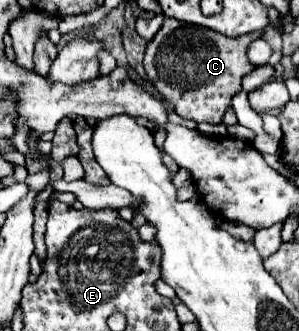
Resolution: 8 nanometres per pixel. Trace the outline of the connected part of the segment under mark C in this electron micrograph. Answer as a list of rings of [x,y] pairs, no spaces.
[[[166,18],[160,32],[146,46],[146,76],[164,96],[164,100],[176,108],[178,116],[194,122],[220,124],[232,96],[242,90],[242,78],[254,70],[252,64],[248,64],[246,48],[252,44],[252,40],[262,38],[262,32],[264,30],[228,38],[196,24]]]

